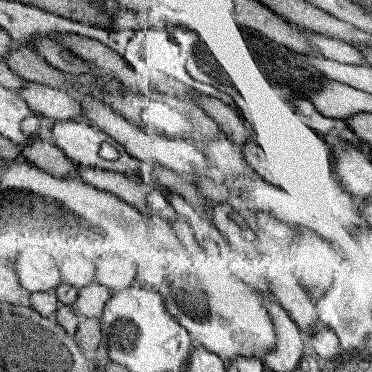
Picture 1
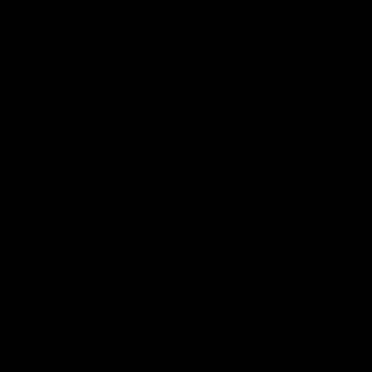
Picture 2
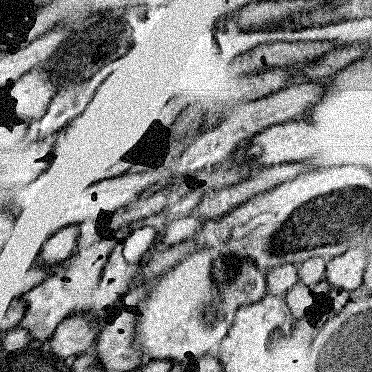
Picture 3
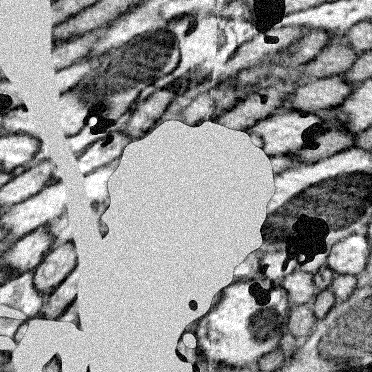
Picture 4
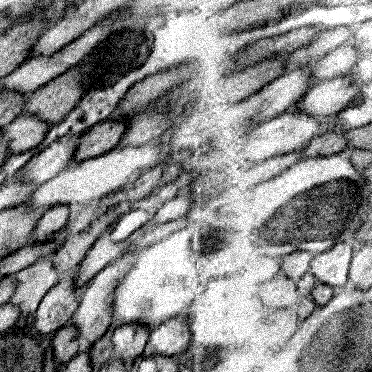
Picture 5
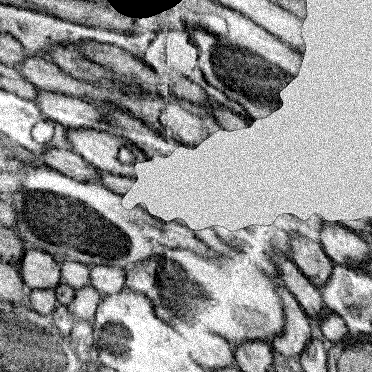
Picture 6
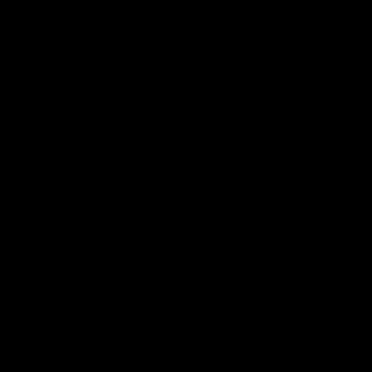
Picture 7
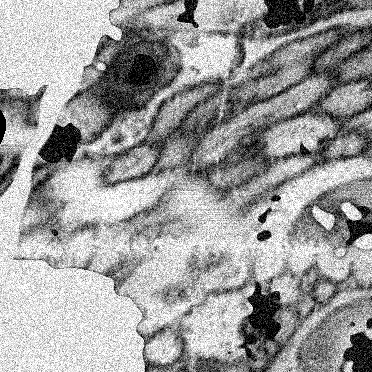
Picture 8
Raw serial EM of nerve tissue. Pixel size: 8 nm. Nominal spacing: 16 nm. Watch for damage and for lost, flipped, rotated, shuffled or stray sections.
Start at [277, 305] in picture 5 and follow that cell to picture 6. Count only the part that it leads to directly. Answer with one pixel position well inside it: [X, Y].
[83, 308]

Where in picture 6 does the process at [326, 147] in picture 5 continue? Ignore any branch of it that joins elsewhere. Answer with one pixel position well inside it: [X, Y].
[64, 161]

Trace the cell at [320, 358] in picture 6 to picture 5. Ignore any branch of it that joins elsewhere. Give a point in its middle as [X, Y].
[64, 346]

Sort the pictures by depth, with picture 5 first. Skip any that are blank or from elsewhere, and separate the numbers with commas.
5, 8, 3, 4, 1, 6

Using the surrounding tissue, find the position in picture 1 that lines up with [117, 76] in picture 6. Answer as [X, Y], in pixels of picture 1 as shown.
[100, 72]

